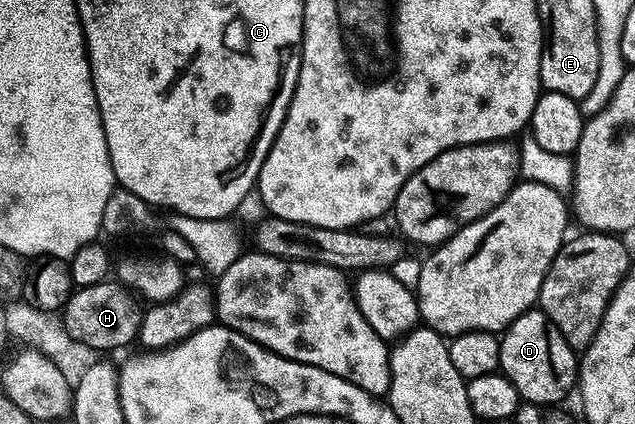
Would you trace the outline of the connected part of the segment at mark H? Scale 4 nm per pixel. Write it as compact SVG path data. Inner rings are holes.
M106 282L77 288L66 302L60 319L67 334L75 342L83 342L101 354L109 354L112 348L125 348L137 340L137 331L141 329L142 309L137 309L134 295L117 282Z

